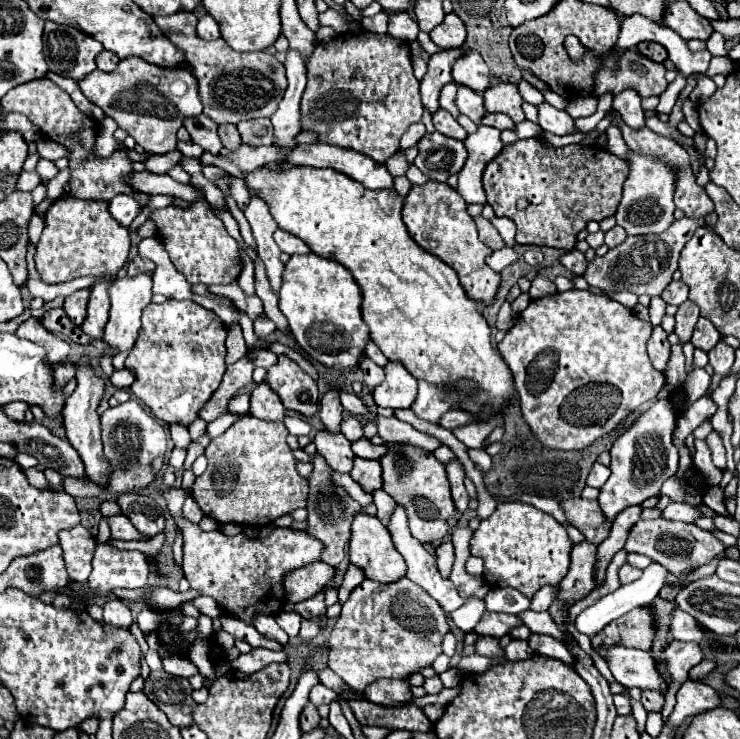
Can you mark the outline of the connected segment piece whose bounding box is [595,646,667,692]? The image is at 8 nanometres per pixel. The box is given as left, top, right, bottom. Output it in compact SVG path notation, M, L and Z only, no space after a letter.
M613 646L613 648L595 648L599 656L605 658L609 670L613 672L615 680L625 688L639 686L649 690L667 690L667 682L659 676L655 662L649 652L641 652L637 648Z

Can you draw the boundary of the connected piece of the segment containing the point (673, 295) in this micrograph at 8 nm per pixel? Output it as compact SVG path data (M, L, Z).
M673 280L673 282L665 288L665 292L661 294L661 298L663 298L667 304L679 306L679 304L683 304L683 302L687 300L687 294L689 294L689 286L687 286L685 282L681 282L681 280Z

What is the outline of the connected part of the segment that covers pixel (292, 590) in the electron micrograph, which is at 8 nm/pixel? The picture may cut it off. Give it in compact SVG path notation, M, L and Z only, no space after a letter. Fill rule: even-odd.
M323 562L307 564L301 570L297 568L297 572L289 572L285 578L285 592L289 592L289 602L301 602L309 596L315 596L333 576L335 568Z

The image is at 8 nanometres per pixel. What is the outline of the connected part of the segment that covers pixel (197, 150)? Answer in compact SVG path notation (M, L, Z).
M179 142L177 144L177 150L183 154L183 156L189 156L189 158L199 158L203 154L203 148L193 144L193 142Z

